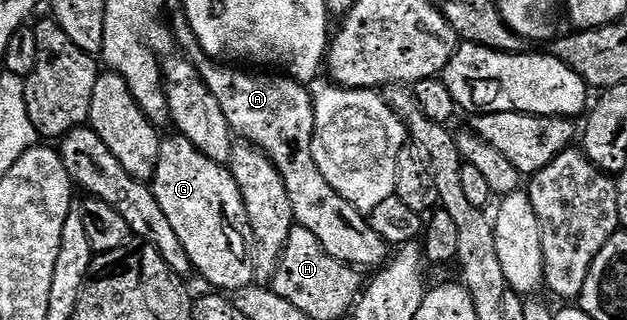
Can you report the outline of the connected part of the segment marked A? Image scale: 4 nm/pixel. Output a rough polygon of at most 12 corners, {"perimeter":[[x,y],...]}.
{"perimeter":[[174,34],[239,139],[265,152],[295,223],[347,266],[387,242],[312,156],[313,93],[210,58]]}

